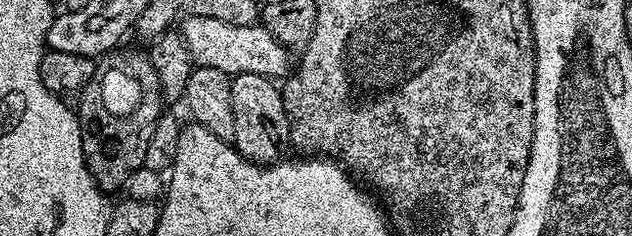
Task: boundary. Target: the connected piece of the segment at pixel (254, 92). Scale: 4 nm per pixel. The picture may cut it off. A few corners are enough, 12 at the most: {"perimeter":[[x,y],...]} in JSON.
{"perimeter":[[232,77],[240,154],[275,165],[290,137],[281,86]]}

